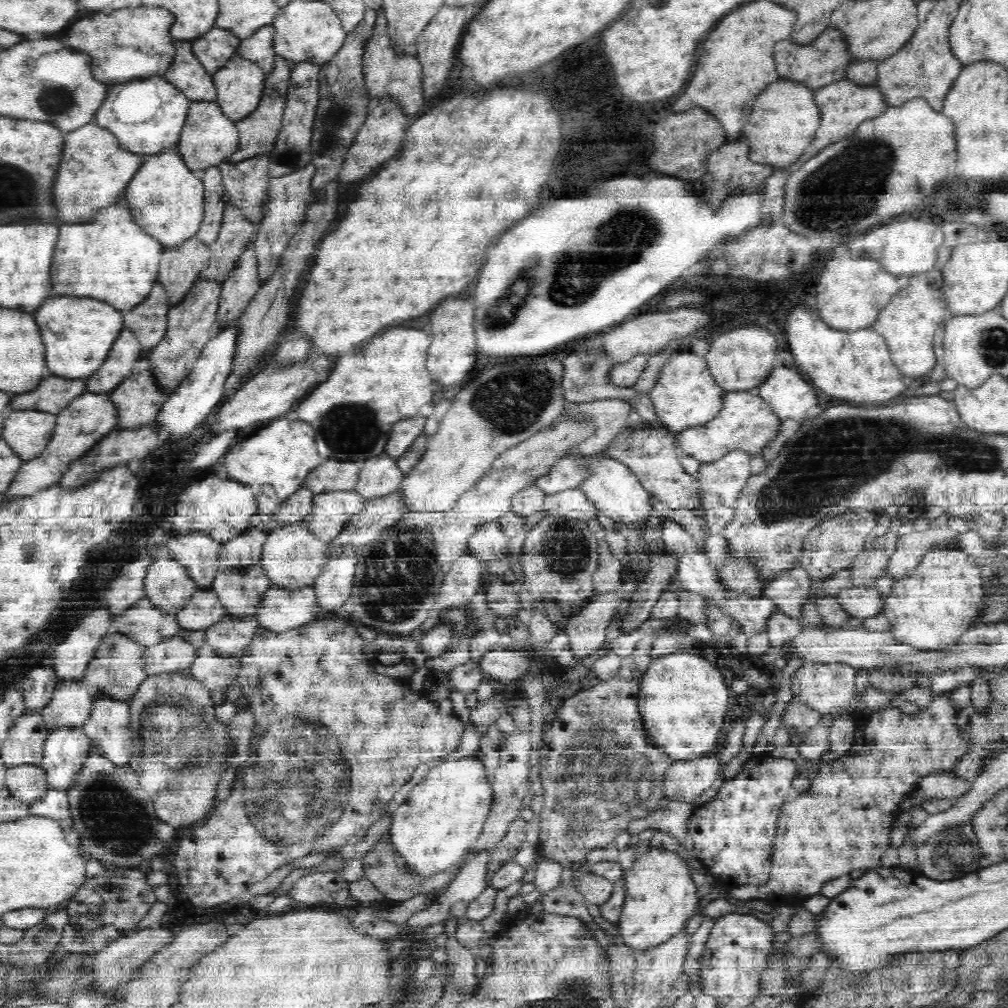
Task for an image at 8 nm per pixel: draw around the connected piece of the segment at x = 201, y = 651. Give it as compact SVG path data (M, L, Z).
M206 640L198 649L196 660L187 672L200 679L210 691L224 692L238 679L240 666L240 656L221 655Z

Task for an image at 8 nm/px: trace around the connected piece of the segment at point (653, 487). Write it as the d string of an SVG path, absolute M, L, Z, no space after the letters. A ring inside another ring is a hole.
M640 426L640 430L629 432L627 428L607 449L610 456L626 463L630 470L638 477L644 488L651 492L651 495L660 500L666 507L667 512L673 509L678 510L698 510L702 507L702 496L704 490L696 474L689 473L677 457L678 448L671 436L661 432L661 430L650 430L647 426ZM628 447L632 447L632 452L625 452Z

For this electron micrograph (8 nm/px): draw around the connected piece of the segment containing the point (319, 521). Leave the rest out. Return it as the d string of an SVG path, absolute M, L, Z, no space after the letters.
M355 488L317 494L312 512L303 523L321 539L332 542L340 536L352 517L364 510L367 501Z

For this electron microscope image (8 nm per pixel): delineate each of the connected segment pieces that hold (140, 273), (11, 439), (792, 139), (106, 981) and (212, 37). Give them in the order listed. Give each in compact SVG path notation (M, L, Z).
M114 204L91 217L94 222L60 223L52 282L56 294L76 294L104 298L123 311L146 300L156 284L160 260L168 248L159 238L148 234L132 216L132 209Z
M16 410L12 416L6 420L6 428L2 438L8 440L8 444L25 461L37 457L50 442L56 428L57 414L52 411L40 412L40 410Z
M778 80L768 86L754 103L743 137L749 144L749 159L757 165L770 166L775 171L786 170L800 160L814 139L819 126L819 110L812 101L812 91L792 81Z
M142 929L142 934L133 932L125 935L124 938L120 938L118 942L112 942L102 953L96 954L95 958L88 962L96 976L93 982L98 983L102 989L113 989L120 982L123 984L128 982L137 967L144 964L163 948L166 948L174 940L175 936L174 932L169 929Z
M216 26L206 34L191 40L194 54L210 74L215 74L231 61L241 42L242 39L231 30Z

